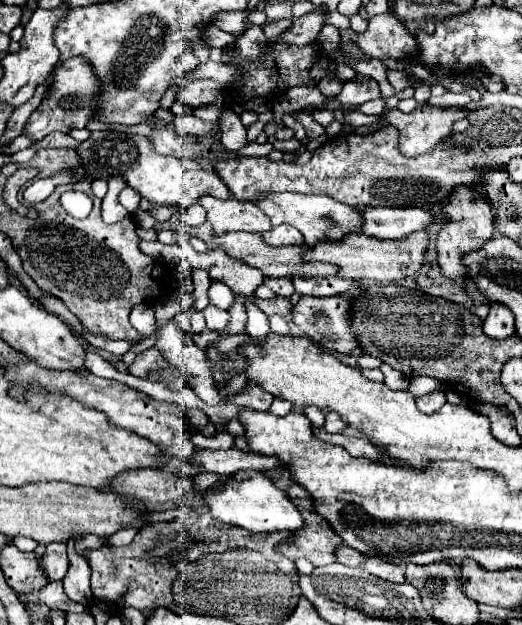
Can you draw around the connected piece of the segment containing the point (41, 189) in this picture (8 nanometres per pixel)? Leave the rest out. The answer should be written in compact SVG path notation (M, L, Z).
M57 174L53 178L47 178L47 180L35 180L29 188L25 188L23 192L23 198L29 202L29 204L37 204L37 202L43 202L59 184L67 184L69 182L69 174Z

